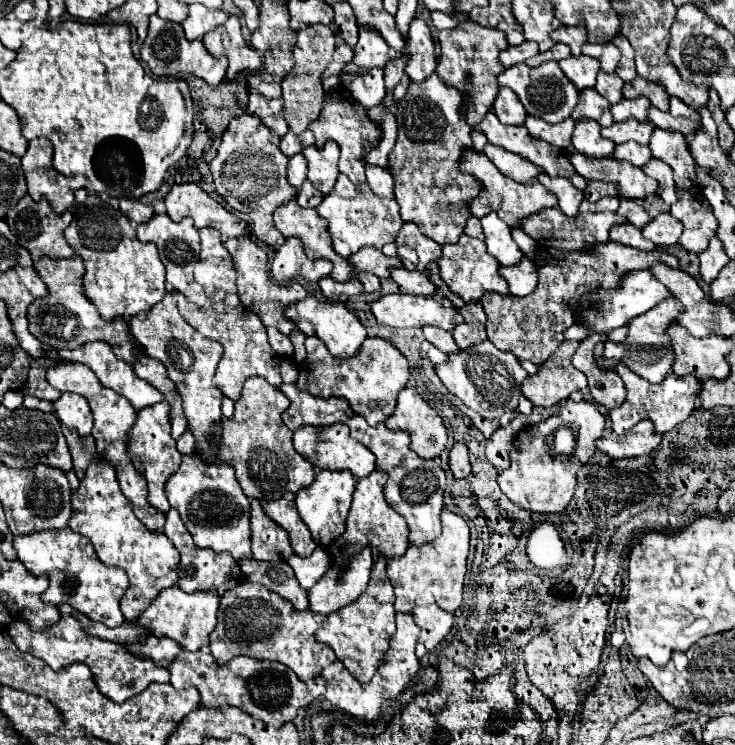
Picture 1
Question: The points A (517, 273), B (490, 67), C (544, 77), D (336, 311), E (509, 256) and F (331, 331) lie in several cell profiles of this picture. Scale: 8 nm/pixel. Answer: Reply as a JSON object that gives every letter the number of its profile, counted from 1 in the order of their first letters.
{"A":1,"B":2,"C":3,"D":4,"E":5,"F":4}

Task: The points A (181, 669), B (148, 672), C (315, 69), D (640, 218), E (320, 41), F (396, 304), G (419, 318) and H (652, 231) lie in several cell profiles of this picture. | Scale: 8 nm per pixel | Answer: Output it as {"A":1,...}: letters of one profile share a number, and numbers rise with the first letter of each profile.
{"A":1,"B":2,"C":3,"D":4,"E":3,"F":5,"G":5,"H":6}

